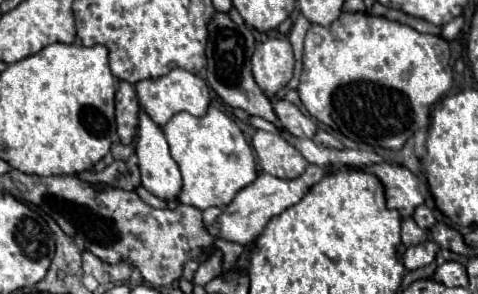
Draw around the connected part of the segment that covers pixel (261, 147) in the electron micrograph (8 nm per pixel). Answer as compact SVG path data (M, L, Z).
M256 131L251 145L262 171L274 177L294 179L308 167L308 161L302 157L302 153L288 145L280 135Z

